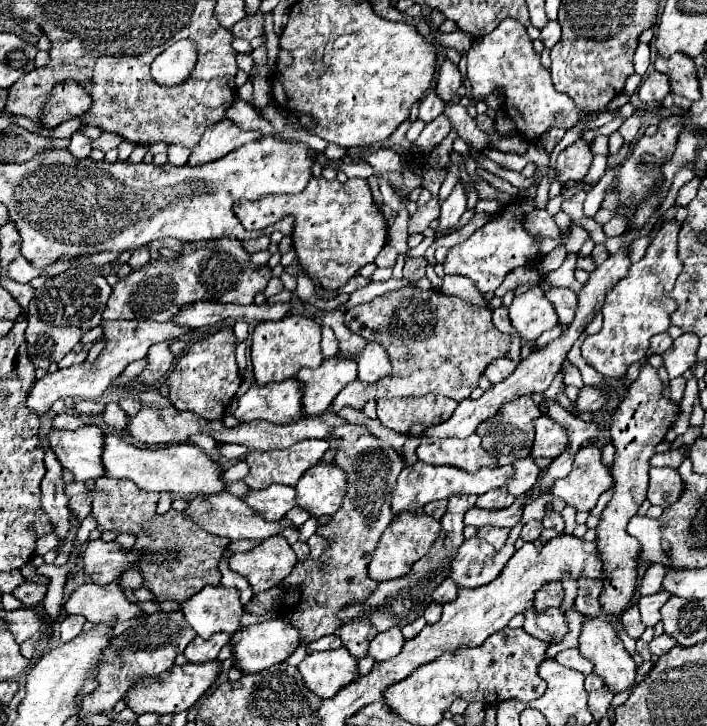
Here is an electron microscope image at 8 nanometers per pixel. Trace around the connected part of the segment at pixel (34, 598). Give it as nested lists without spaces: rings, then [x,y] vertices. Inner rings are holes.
[[[25,582],[13,590],[13,596],[23,600],[23,606],[27,606],[27,608],[33,608],[35,604],[39,604],[45,598],[45,594],[47,594],[47,586],[33,584],[33,582]]]

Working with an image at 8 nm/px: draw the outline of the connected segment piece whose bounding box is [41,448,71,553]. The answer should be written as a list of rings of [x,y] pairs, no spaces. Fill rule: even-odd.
[[[51,448],[45,450],[45,466],[47,474],[41,482],[41,508],[47,512],[51,522],[55,524],[55,532],[60,543],[55,548],[59,553],[69,532],[69,498],[65,496],[65,482],[63,482],[63,466],[59,464],[55,452]]]

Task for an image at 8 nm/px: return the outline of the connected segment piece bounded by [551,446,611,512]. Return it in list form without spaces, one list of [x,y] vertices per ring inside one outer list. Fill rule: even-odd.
[[[585,446],[579,450],[573,462],[573,470],[567,478],[555,482],[551,494],[565,500],[575,510],[591,512],[603,492],[611,488],[609,466],[601,462],[601,450],[597,446]]]

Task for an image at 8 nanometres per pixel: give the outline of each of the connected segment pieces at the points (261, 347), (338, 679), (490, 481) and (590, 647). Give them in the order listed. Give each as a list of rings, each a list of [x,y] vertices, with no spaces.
[[[291,314],[279,322],[257,324],[251,342],[251,364],[253,364],[255,382],[259,386],[269,382],[283,382],[287,378],[293,378],[305,366],[317,368],[323,362],[319,342],[321,342],[321,326],[307,316]]]
[[[345,648],[309,652],[297,666],[303,676],[303,684],[319,698],[331,698],[337,690],[347,686],[359,676],[357,658],[351,658]]]
[[[417,462],[415,466],[405,466],[397,478],[397,486],[391,492],[391,510],[395,514],[399,512],[415,512],[417,508],[423,508],[427,502],[451,498],[457,494],[485,494],[495,488],[505,488],[507,482],[513,478],[515,468],[513,466],[501,466],[501,468],[483,468],[479,474],[463,474],[463,470],[455,470],[455,466],[431,466],[425,462]]]
[[[595,616],[595,618],[585,618],[583,620],[583,628],[581,628],[581,636],[579,636],[579,652],[595,664],[593,674],[601,676],[611,692],[615,692],[615,694],[623,692],[635,682],[633,656],[625,650],[623,642],[619,638],[619,632],[615,630],[615,626],[607,618]]]

